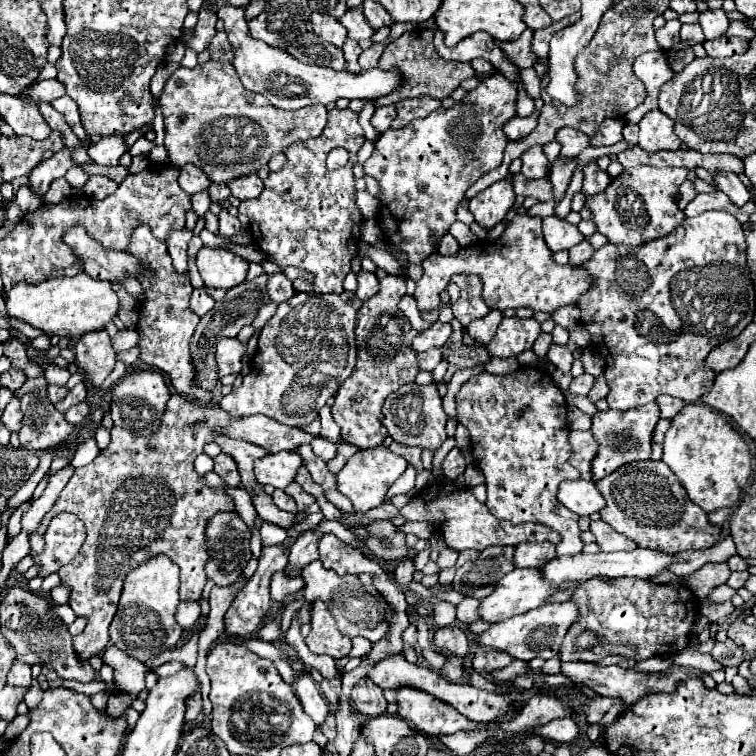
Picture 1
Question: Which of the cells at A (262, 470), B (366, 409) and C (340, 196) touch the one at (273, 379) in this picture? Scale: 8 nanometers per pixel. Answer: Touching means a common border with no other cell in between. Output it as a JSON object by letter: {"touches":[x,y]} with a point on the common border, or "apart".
{"A":"apart","B":{"touches":[356,351]},"C":{"touches":[320,292]}}

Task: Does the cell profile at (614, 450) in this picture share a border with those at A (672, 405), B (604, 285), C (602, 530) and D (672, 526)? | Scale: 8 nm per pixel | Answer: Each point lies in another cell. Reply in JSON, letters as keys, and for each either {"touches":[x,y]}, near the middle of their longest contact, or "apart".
{"A":{"touches":[658,408]},"B":{"touches":[632,408]},"C":"apart","D":{"touches":[621,466]}}

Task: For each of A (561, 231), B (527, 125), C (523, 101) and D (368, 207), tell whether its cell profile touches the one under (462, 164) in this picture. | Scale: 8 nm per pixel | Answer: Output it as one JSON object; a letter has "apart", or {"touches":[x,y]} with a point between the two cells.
{"A":"apart","B":{"touches":[503,128]},"C":{"touches":[516,99]},"D":{"touches":[379,209]}}

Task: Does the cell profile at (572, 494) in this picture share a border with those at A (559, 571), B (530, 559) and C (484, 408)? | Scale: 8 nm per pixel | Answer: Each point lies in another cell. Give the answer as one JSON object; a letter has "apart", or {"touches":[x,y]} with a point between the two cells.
{"A":"apart","B":"apart","C":{"touches":[561,502]}}

